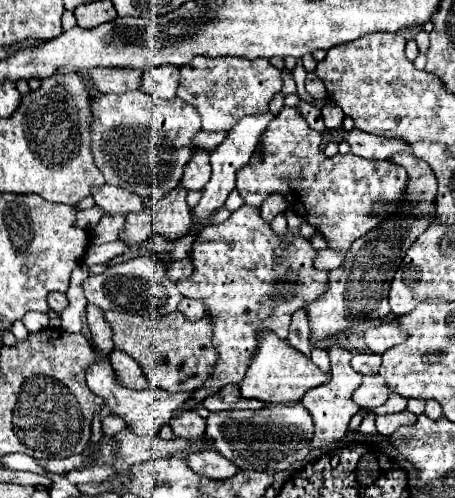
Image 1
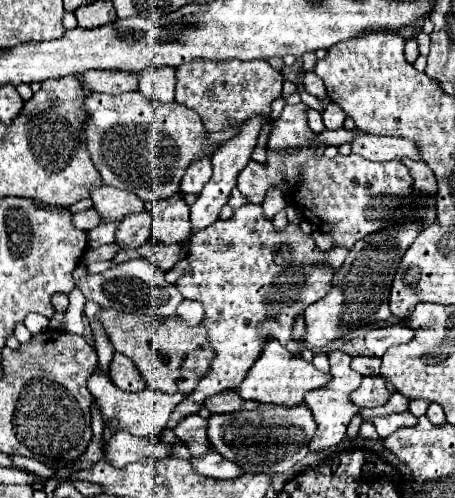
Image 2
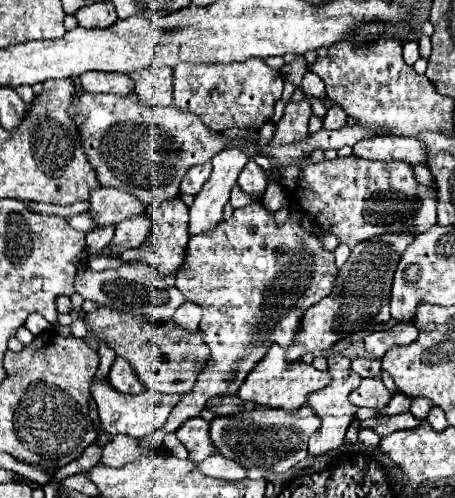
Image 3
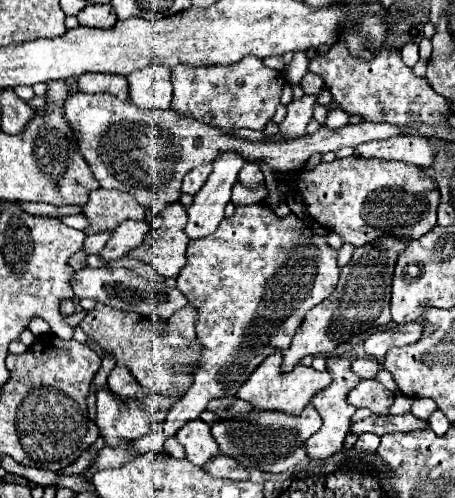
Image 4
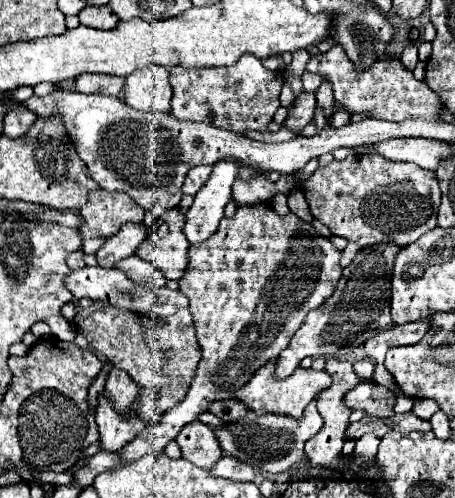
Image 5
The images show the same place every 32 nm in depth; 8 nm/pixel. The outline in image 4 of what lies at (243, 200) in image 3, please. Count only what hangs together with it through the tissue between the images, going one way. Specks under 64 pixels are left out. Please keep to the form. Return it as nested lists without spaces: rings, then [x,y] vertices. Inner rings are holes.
[[[238,182],[232,188],[232,204],[234,206],[248,206],[248,204],[256,204],[256,202],[264,202],[266,198],[266,188],[256,188],[256,190],[248,190],[244,186],[240,186]]]

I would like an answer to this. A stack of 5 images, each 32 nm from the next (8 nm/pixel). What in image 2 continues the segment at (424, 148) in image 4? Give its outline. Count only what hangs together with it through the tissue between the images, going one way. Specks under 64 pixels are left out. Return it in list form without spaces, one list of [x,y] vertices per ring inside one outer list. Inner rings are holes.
[[[360,134],[352,140],[352,154],[358,154],[366,160],[396,160],[402,156],[420,160],[416,152],[416,144],[406,138],[390,138],[390,136],[372,136],[372,134]]]

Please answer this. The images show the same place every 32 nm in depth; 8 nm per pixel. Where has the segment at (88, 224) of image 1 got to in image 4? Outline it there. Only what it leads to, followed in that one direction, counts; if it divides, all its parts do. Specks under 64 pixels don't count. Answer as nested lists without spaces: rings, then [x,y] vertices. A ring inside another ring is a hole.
[[[76,214],[76,216],[66,216],[62,218],[64,224],[68,224],[70,228],[76,228],[76,230],[86,230],[88,228],[88,218],[84,214]]]

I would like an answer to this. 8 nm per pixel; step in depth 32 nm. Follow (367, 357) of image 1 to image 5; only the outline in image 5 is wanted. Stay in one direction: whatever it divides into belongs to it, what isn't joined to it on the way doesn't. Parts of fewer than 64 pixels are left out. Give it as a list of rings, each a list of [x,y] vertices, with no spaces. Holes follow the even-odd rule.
[[[358,360],[358,362],[354,364],[354,372],[356,372],[362,380],[370,380],[370,378],[374,376],[374,368],[376,368],[376,364],[370,362],[370,360]]]

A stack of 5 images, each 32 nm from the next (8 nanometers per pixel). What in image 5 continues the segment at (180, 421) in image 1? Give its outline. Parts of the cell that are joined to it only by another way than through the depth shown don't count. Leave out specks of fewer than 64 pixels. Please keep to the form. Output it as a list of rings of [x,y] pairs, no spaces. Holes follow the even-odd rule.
[[[200,420],[186,424],[180,434],[176,436],[176,442],[182,448],[182,458],[190,460],[194,466],[210,468],[220,456],[222,450],[218,446],[218,440],[210,426],[202,424]]]

